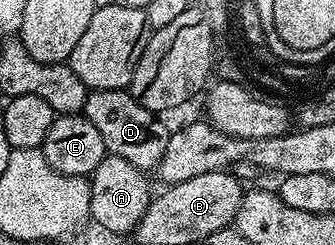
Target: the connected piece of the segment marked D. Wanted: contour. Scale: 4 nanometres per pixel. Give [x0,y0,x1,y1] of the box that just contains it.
[82,90,171,173]

